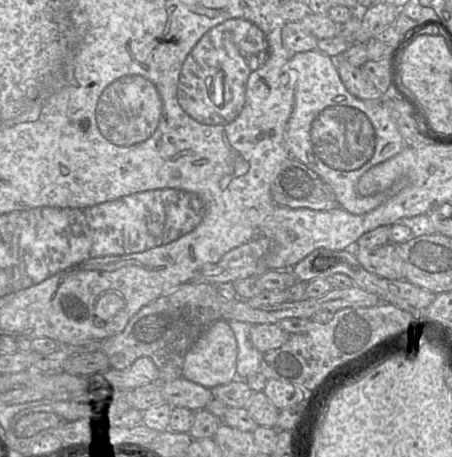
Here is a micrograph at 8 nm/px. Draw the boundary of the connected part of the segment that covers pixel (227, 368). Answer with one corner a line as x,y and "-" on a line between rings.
218,319
201,334
184,357
182,376
206,388
227,384
237,377
238,346
229,321

